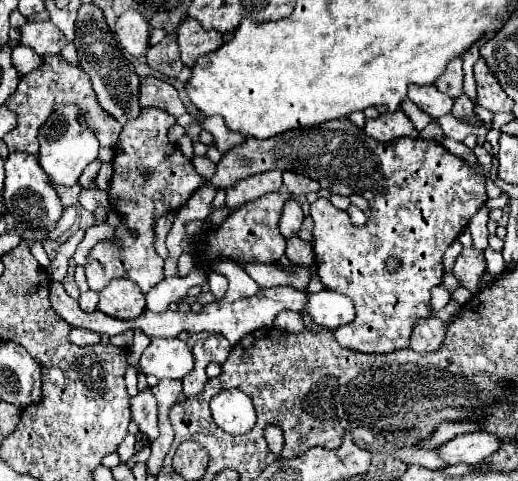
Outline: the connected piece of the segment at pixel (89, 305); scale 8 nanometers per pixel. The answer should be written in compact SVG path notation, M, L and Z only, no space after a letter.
M86 291L86 293L80 295L78 303L80 303L82 311L92 313L92 311L96 311L96 305L98 305L98 293L96 291Z

